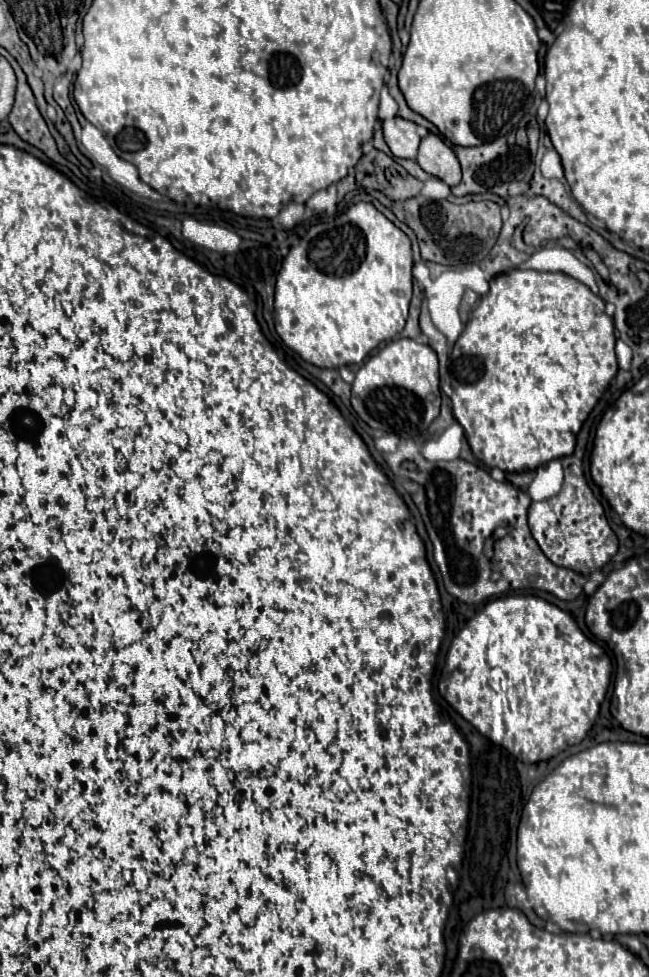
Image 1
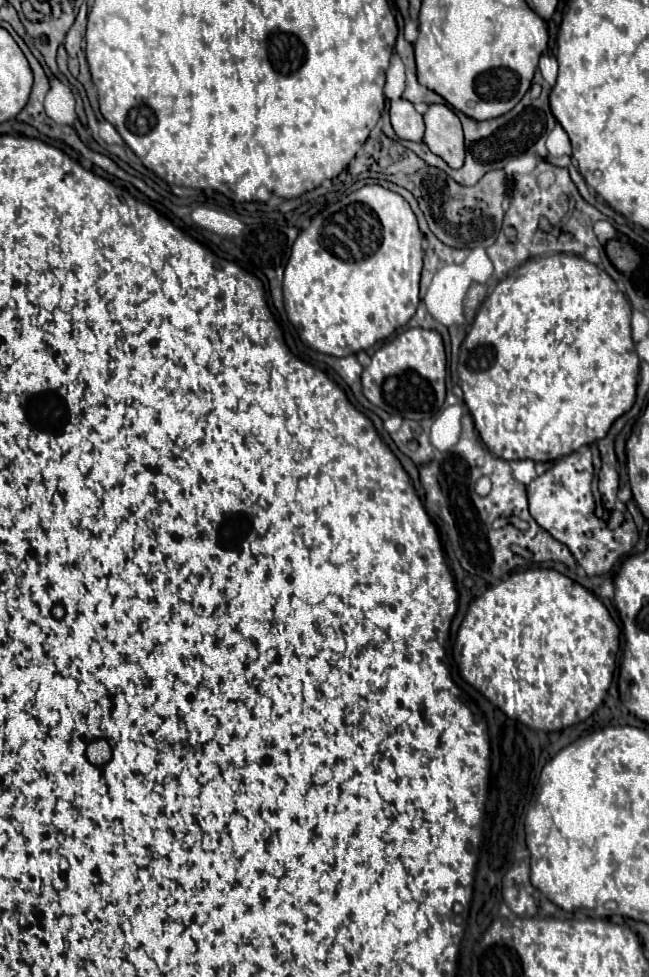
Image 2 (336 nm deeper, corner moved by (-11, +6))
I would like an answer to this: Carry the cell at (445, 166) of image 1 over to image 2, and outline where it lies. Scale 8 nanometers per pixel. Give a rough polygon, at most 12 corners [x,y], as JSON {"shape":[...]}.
{"shape":[[448,105],[424,113],[428,149],[464,165],[464,135]]}

